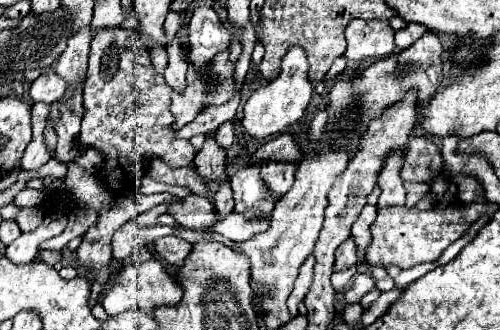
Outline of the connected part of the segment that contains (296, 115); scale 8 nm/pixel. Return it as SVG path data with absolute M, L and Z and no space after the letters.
M291 46L287 54L281 58L279 76L257 88L243 106L243 128L249 136L261 140L271 134L281 134L287 126L297 124L301 120L313 94L313 84L307 72L309 72L309 64L307 64L305 50L301 46Z

